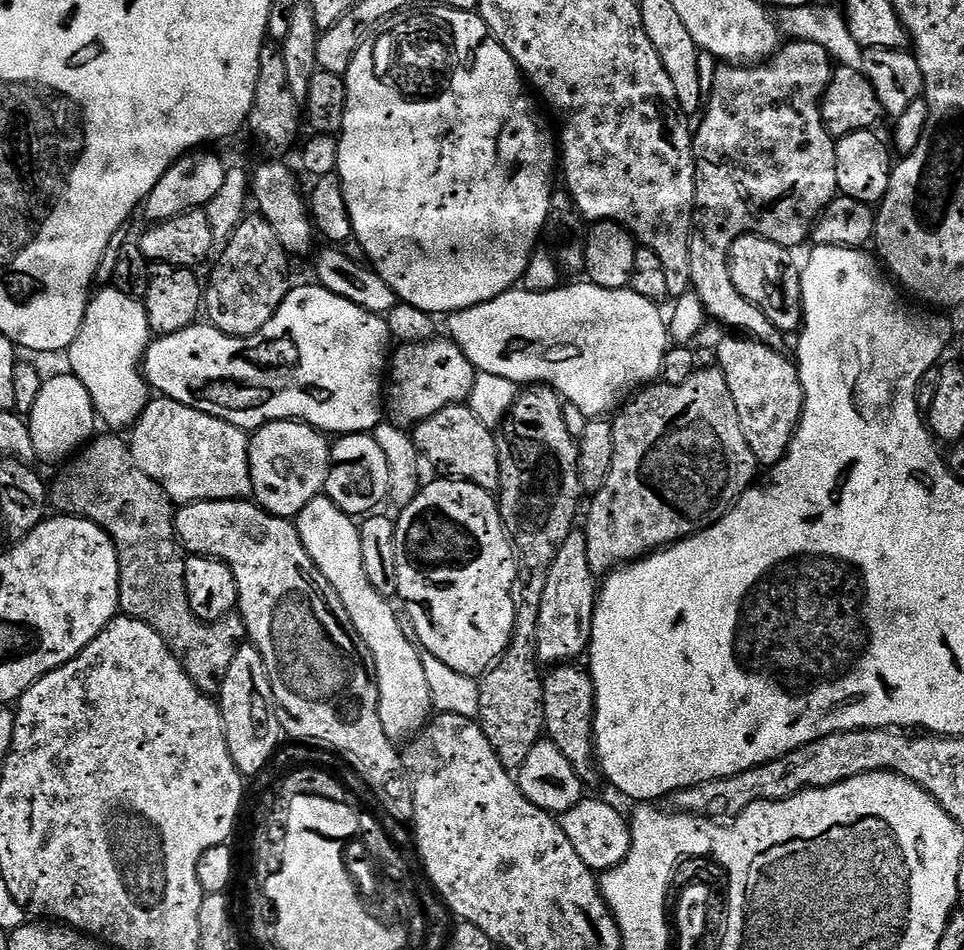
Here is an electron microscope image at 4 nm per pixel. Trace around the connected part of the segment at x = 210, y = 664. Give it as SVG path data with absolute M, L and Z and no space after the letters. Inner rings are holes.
M108 434L112 436L97 435L79 454L73 455L71 459L63 465L64 468L56 476L56 481L50 484L50 504L57 513L65 516L81 516L84 520L94 522L109 538L114 542L116 553L118 554L118 594L120 595L120 612L123 615L134 618L138 622L146 622L146 626L150 626L150 630L154 630L158 634L158 638L162 638L162 642L166 642L166 646L174 654L174 658L178 658L178 662L182 666L182 670L186 670L186 674L190 678L190 682L194 682L194 686L198 686L200 692L206 693L208 696L219 697L220 687L226 678L226 670L230 670L230 662L234 662L234 654L239 645L248 640L248 631L244 625L243 618L240 615L233 615L231 618L215 620L212 624L205 624L199 620L194 614L194 610L190 610L190 602L188 601L188 591L186 590L186 578L184 577L184 562L186 559L185 549L176 538L176 522L174 519L174 501L167 496L162 490L162 486L158 486L158 482L154 482L154 478L150 478L146 474L142 474L142 470L138 470L138 466L132 457L132 449L129 441L124 440L123 435Z

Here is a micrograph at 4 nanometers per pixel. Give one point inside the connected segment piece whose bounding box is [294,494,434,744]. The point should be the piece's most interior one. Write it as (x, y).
(332, 538)

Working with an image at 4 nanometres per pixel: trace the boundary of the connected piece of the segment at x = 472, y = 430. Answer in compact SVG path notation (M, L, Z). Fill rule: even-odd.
M467 403L451 404L438 414L430 414L410 432L425 465L433 464L441 477L465 480L493 494L500 490L500 446L498 436L472 412Z

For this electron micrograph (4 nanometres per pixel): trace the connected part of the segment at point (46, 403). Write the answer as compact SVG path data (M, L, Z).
M71 374L49 375L45 379L42 390L38 390L38 402L34 402L34 410L27 413L26 423L34 442L34 450L41 461L67 461L73 454L79 453L98 432L94 402L86 386L82 386L82 382L78 382L78 378Z

